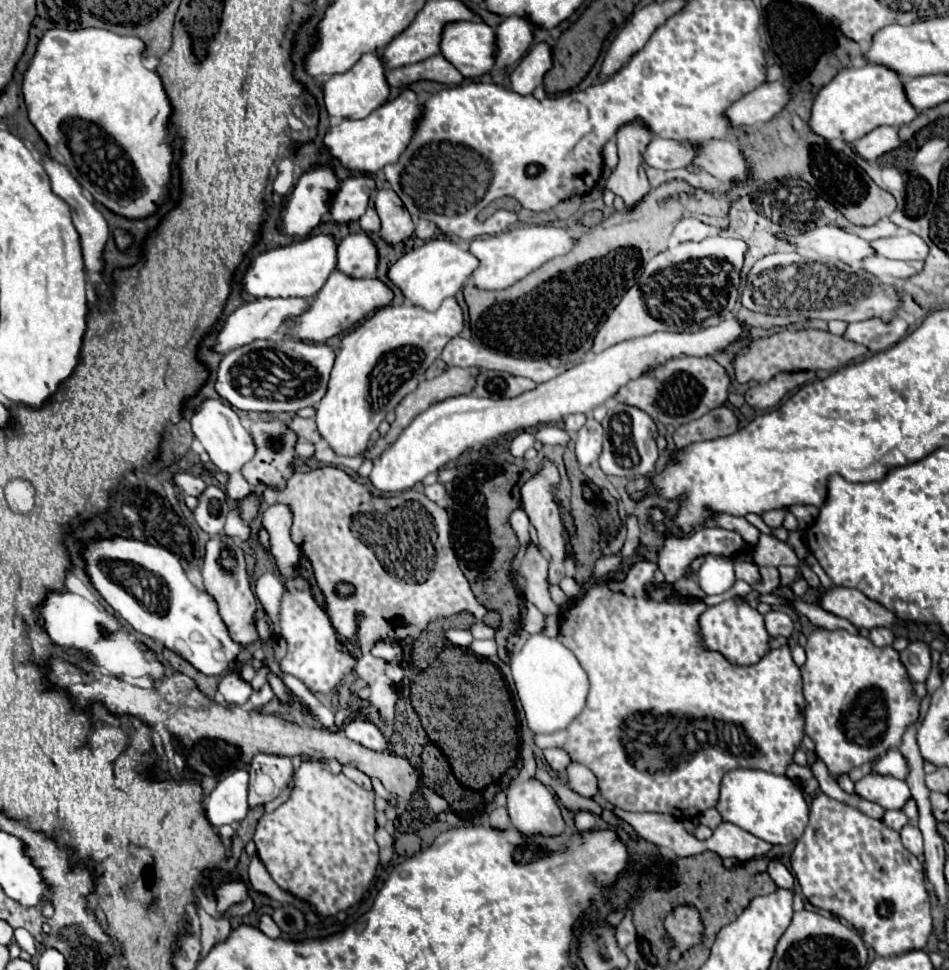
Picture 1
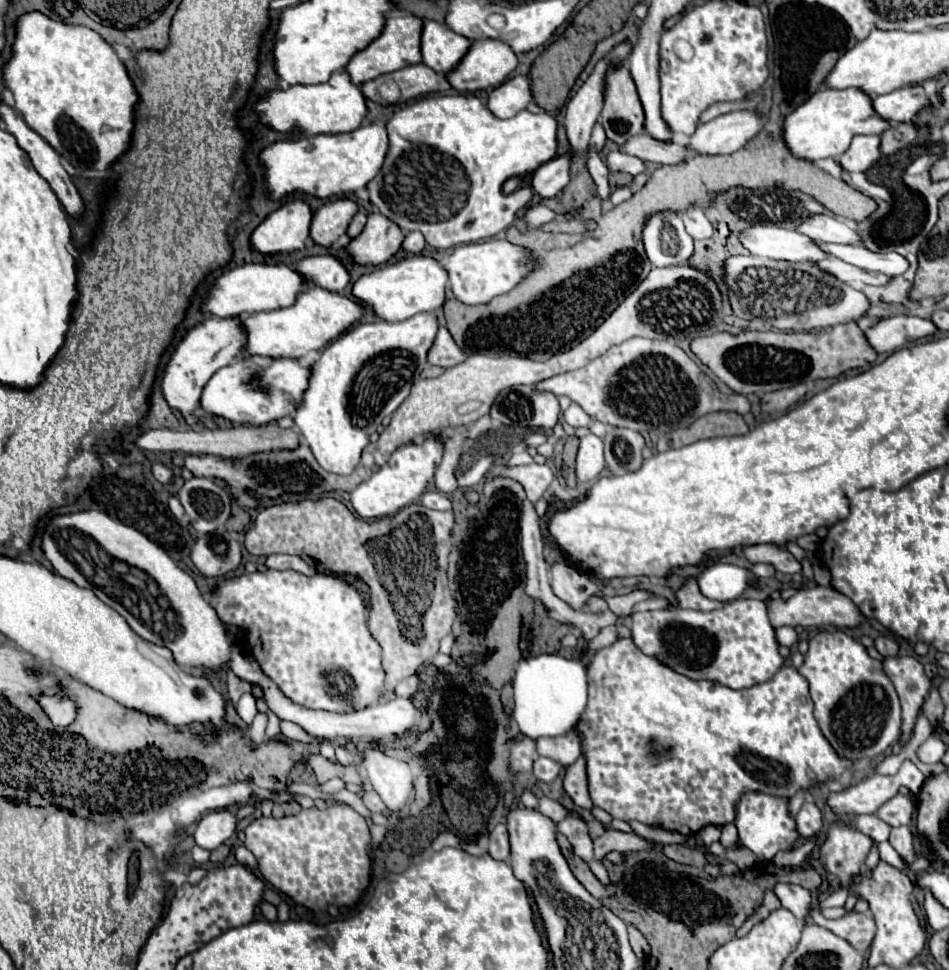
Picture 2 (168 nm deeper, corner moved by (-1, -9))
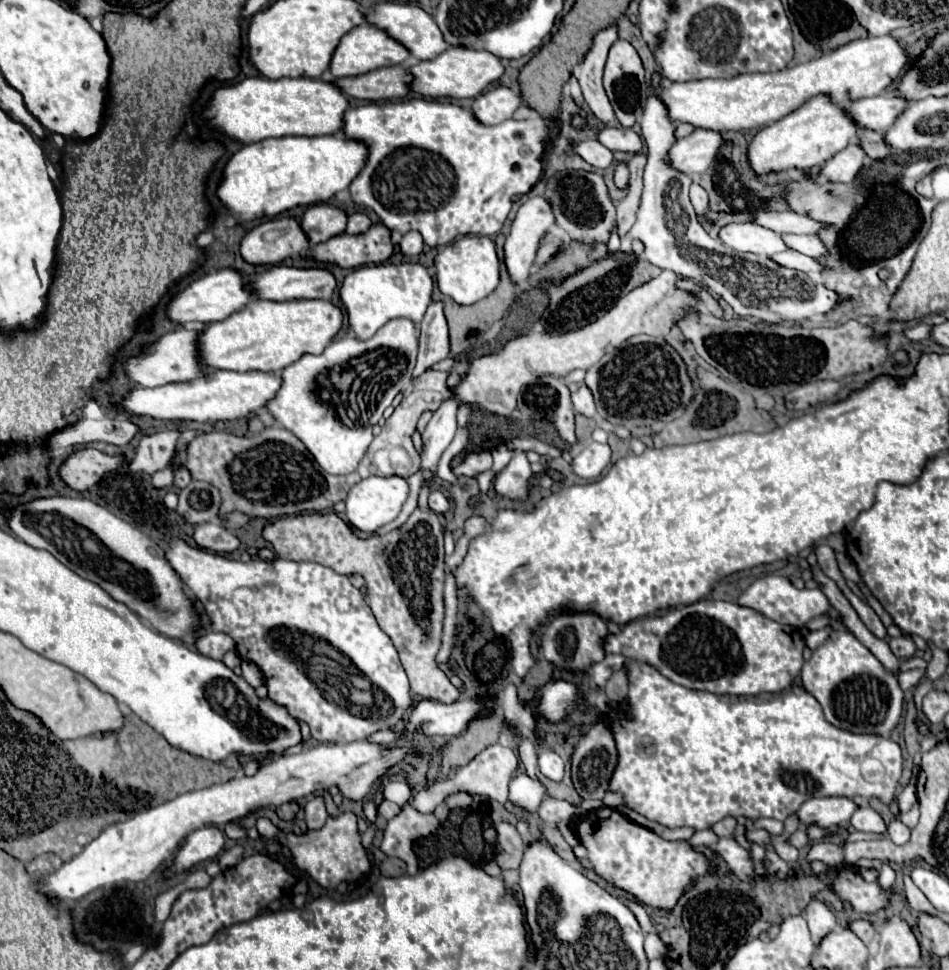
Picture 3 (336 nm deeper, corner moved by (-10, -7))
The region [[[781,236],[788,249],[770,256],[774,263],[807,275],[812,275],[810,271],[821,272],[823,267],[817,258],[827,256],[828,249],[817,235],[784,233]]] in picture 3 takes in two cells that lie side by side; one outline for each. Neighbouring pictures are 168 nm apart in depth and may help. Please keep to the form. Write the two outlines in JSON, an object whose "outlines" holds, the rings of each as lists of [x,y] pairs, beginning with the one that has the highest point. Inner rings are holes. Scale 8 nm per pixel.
{"outlines":[[[[784,233],[781,236],[789,250],[798,251],[802,255],[823,258],[828,254],[827,247],[817,235]]],[[[785,250],[770,256],[771,260],[777,265],[782,267],[787,267],[787,269],[795,269],[795,271],[800,271],[807,275],[812,275],[810,271],[815,271],[814,274],[821,272],[823,268],[817,258],[812,258],[807,255],[802,255],[798,251]]]]}

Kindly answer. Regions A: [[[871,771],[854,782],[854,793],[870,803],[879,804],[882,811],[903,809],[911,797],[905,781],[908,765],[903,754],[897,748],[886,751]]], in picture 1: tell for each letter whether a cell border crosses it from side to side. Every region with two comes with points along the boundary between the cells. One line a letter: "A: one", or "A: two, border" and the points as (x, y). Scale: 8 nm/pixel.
A: two, border (872, 773), (888, 774), (904, 780)

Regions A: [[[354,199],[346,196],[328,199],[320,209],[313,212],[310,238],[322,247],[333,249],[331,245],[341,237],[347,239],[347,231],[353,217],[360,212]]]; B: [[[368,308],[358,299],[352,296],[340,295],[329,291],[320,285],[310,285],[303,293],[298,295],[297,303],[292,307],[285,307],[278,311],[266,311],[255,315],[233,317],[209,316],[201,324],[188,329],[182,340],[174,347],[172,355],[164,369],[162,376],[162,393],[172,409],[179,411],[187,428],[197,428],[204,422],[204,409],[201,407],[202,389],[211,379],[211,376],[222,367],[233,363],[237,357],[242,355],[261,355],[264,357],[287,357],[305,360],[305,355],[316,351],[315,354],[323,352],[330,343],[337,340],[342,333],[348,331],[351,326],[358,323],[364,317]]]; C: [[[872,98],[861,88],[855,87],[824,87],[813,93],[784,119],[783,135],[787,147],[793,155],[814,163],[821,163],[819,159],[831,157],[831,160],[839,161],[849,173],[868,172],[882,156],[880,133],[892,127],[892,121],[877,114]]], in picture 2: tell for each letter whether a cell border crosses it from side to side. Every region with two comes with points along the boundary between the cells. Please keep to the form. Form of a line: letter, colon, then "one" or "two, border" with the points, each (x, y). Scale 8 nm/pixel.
A: one
B: two, border (242, 318), (242, 323), (247, 331), (246, 352)
C: two, border (879, 135), (875, 133), (858, 134), (848, 147), (833, 159)

